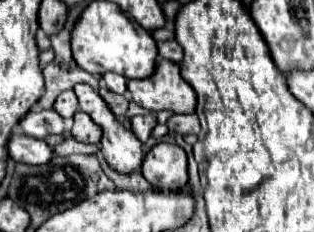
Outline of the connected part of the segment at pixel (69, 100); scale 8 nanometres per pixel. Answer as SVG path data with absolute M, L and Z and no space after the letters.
M63 91L63 93L55 99L53 109L55 109L61 117L73 117L73 115L75 115L75 111L79 109L77 95L75 95L73 91Z

